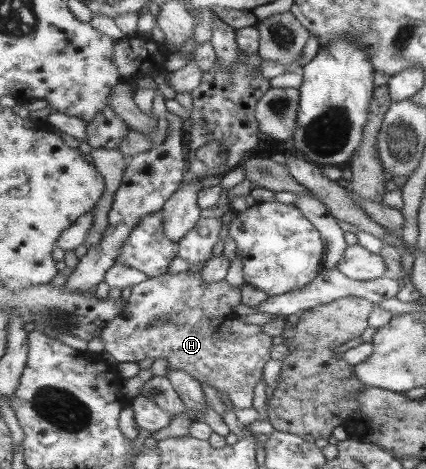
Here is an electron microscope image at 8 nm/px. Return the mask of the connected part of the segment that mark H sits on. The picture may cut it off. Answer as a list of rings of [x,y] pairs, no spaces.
[[[202,271],[169,272],[157,278],[150,277],[132,288],[126,309],[101,335],[104,357],[114,357],[118,363],[166,358],[169,369],[180,369],[200,383],[214,387],[220,395],[227,395],[236,409],[250,409],[254,401],[254,389],[264,377],[266,363],[272,359],[272,337],[264,333],[260,325],[244,323],[234,313],[234,307],[242,301],[241,287],[232,287],[226,280],[208,285],[202,281],[202,277]]]

